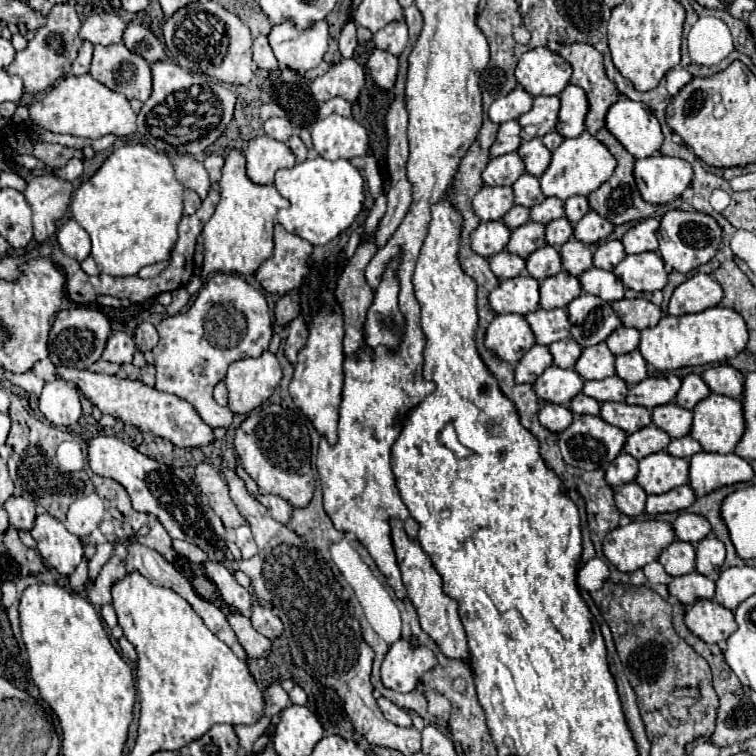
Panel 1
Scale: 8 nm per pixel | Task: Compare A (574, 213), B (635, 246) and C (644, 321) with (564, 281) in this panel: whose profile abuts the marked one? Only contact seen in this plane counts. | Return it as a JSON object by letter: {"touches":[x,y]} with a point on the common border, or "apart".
{"A":"apart","B":"apart","C":"apart"}

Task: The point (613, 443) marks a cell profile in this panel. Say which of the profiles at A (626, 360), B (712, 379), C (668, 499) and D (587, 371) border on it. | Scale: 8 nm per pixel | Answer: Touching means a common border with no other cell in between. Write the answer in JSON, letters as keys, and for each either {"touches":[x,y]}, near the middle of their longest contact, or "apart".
{"A":"apart","B":"apart","C":"apart","D":"apart"}

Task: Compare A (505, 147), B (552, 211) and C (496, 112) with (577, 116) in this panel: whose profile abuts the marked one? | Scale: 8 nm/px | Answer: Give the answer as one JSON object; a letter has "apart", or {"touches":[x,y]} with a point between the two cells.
{"A":"apart","B":"apart","C":"apart"}

